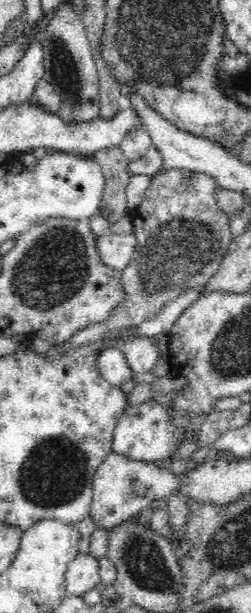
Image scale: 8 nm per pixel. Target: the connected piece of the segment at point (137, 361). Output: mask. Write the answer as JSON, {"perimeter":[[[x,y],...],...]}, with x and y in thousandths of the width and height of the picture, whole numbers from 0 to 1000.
{"perimeter":[[[554,548],[546,553],[494,558],[474,568],[534,610],[594,607],[637,581],[622,568],[622,551],[602,550]]]}

